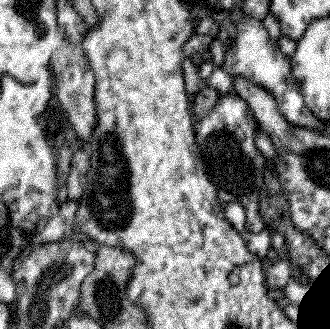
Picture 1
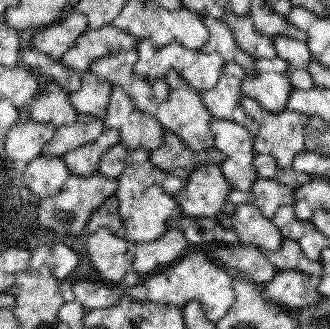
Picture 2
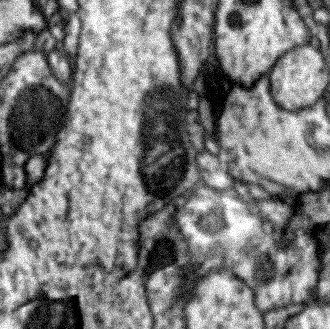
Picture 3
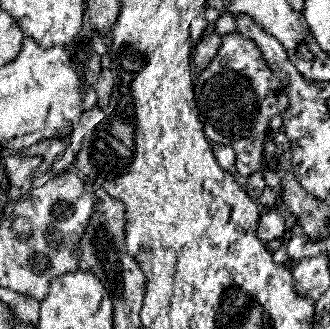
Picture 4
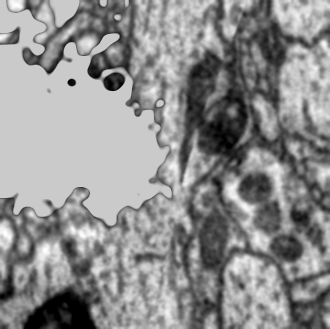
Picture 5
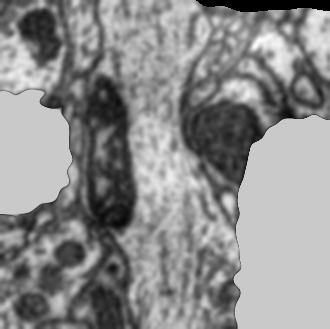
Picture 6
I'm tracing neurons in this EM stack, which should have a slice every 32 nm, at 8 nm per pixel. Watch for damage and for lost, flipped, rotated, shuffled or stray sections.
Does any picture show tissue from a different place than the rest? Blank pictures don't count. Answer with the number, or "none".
2

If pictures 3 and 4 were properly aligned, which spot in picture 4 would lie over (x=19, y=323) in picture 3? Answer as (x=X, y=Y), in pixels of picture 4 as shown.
(x=279, y=324)

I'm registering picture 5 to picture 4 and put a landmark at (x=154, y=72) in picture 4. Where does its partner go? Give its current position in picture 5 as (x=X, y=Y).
(x=163, y=65)

